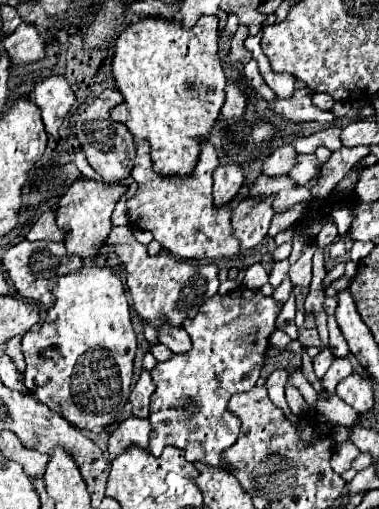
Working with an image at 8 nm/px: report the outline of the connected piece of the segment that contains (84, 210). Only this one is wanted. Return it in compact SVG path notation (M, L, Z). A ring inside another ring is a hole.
M80 176L70 184L70 188L60 196L58 208L56 208L56 220L58 226L66 232L66 250L70 254L78 254L80 258L96 258L98 248L106 242L106 236L112 228L110 216L116 206L116 202L126 194L126 186L122 184L108 184L98 182L86 176Z

